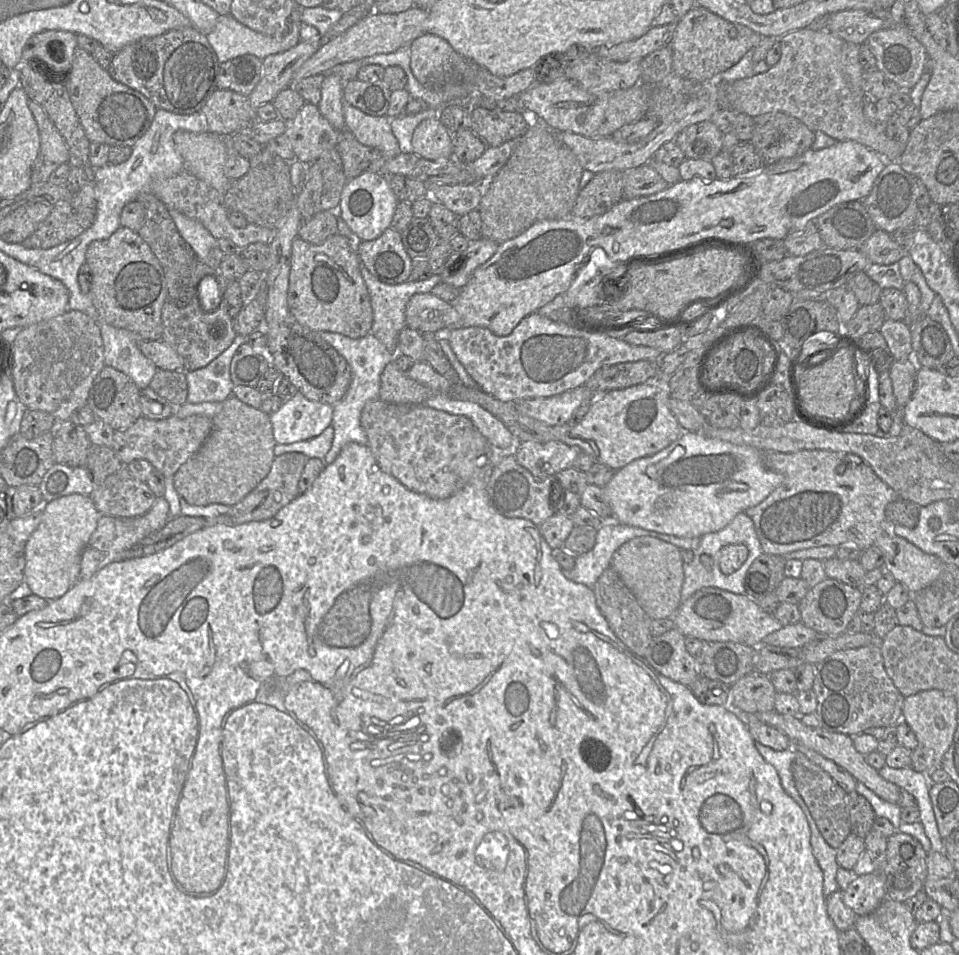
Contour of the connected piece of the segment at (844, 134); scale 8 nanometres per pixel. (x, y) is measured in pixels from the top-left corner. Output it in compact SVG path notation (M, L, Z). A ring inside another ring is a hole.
M802 28L788 32L781 38L781 57L766 72L755 74L731 83L737 89L735 112L745 113L752 117L772 112L782 112L797 118L813 132L821 131L836 141L852 140L880 155L886 156L891 162L898 162L907 144L889 139L885 130L878 130L867 120L863 113L862 97L855 95L848 86L842 67L842 47L847 42L833 35L829 30L814 31Z

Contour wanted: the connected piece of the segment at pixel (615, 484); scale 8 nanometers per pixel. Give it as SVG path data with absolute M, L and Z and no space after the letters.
M683 432L660 452L637 459L614 471L603 490L613 522L679 538L693 538L722 530L737 514L765 500L783 480L782 474L763 466L762 452L754 447L709 438L702 433Z

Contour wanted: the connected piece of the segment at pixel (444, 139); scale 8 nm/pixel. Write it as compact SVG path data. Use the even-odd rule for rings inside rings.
M428 118L419 123L412 135L413 153L430 161L453 159L452 133L439 118Z

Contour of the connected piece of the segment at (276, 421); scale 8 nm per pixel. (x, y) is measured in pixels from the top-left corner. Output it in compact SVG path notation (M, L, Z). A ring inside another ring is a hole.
M297 391L292 397L285 399L276 413L269 415L276 443L290 444L318 436L331 425L334 406L309 400Z

